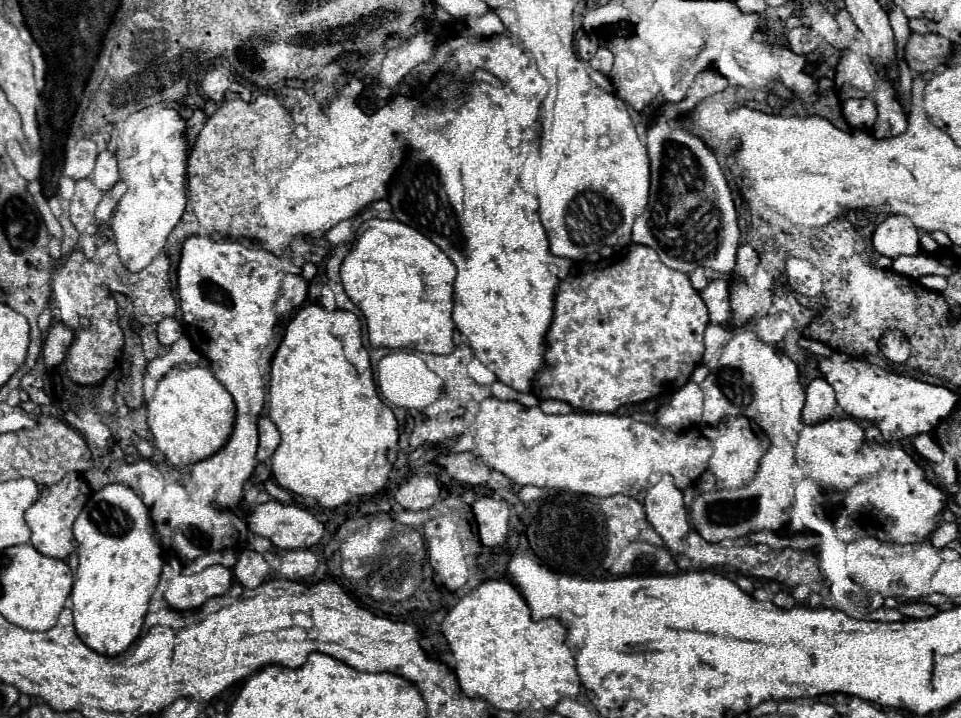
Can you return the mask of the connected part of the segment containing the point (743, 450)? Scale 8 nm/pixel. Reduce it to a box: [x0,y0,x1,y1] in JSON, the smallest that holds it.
[710,417,766,489]

